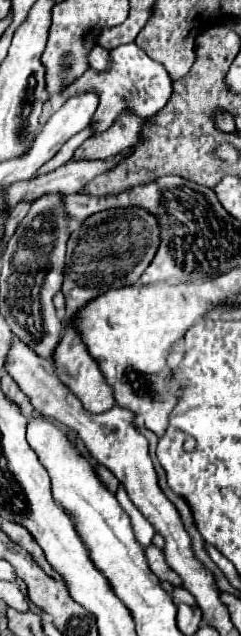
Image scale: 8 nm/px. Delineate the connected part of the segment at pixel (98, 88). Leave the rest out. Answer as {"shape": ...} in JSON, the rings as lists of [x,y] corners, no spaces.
{"shape":[[[131,42],[131,44],[123,44],[115,50],[111,50],[109,70],[105,70],[105,72],[97,72],[97,70],[85,72],[61,96],[67,98],[67,96],[75,96],[75,94],[85,92],[85,90],[95,90],[99,94],[101,102],[99,102],[99,108],[93,116],[93,122],[95,122],[95,130],[103,132],[115,122],[115,118],[123,110],[131,110],[131,112],[135,112],[139,116],[145,116],[145,118],[157,114],[167,104],[167,100],[171,98],[173,82],[159,62],[151,60],[145,52],[141,52],[137,48],[137,44]]]}

